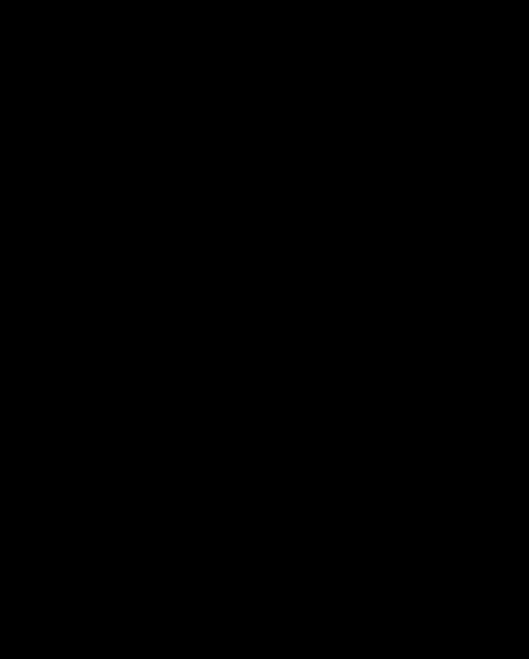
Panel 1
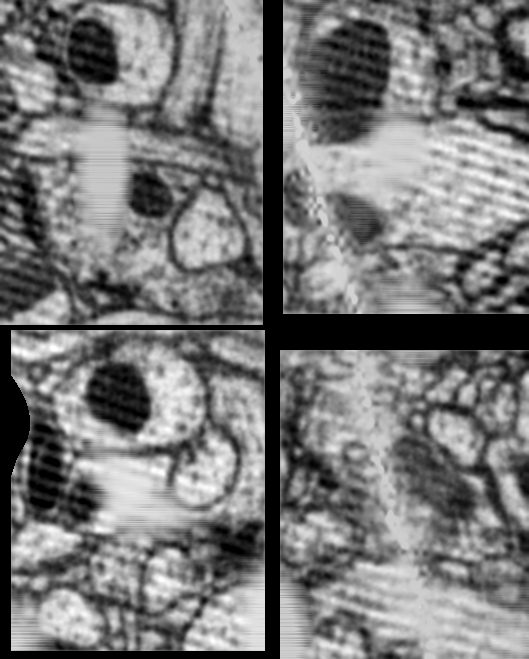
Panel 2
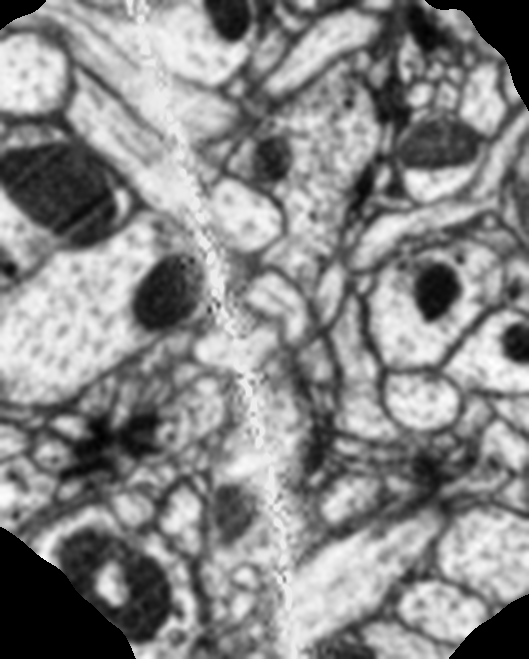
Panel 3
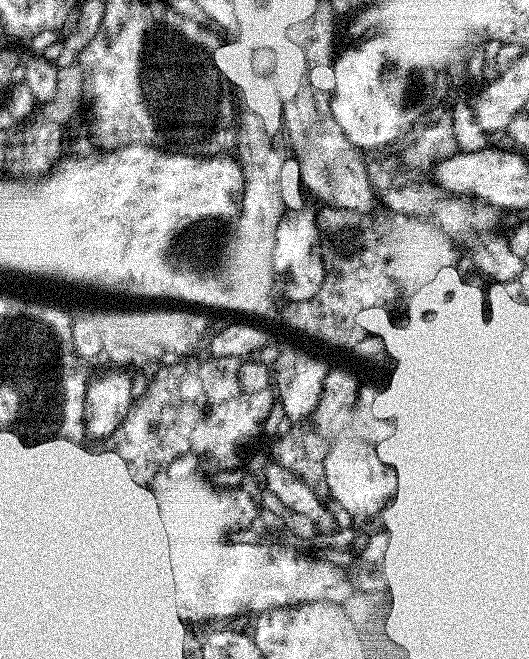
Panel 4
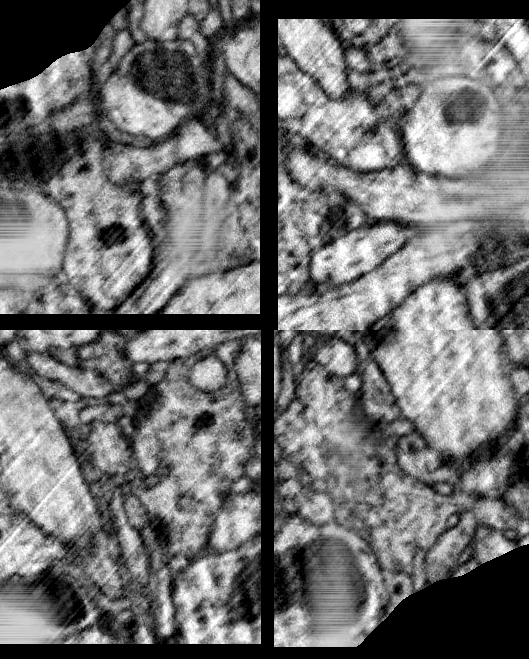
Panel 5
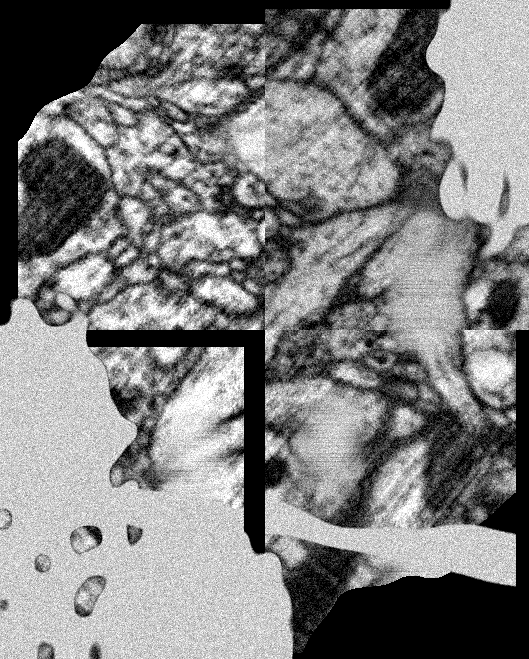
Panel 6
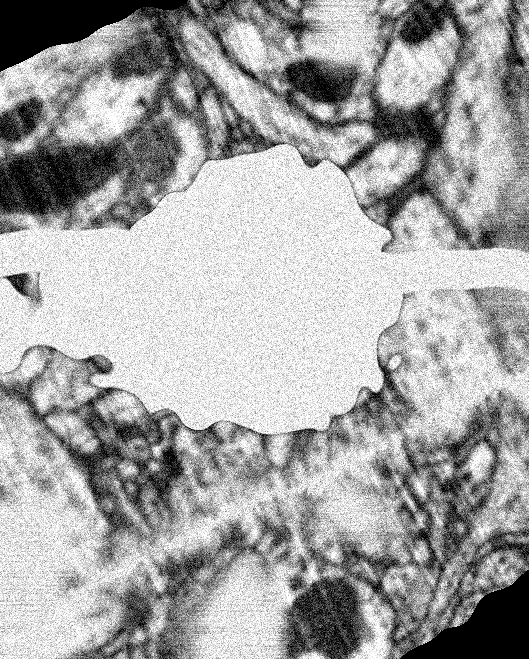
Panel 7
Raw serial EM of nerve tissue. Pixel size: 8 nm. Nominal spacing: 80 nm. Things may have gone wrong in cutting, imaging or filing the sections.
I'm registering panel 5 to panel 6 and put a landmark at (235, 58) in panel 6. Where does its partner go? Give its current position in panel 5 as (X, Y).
(527, 465)

